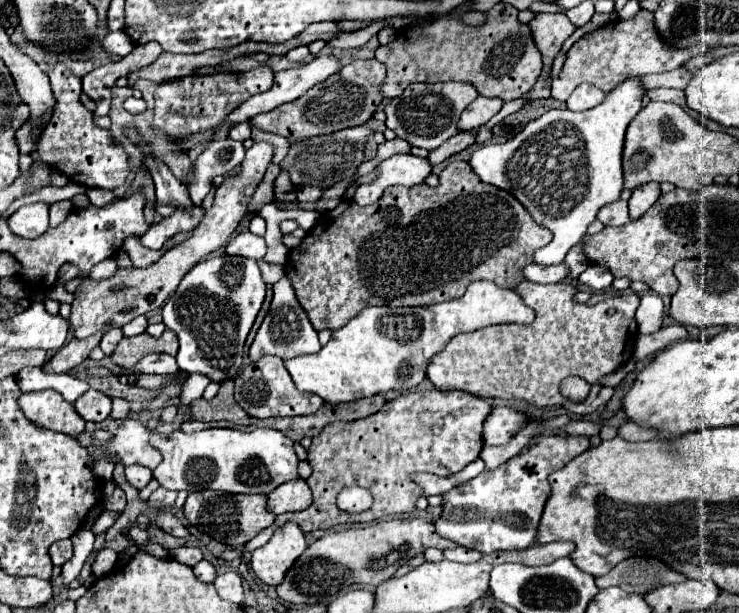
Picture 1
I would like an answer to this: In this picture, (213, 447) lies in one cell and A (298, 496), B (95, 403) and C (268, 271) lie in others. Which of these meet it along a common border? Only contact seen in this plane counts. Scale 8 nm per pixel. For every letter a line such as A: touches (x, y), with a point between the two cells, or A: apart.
A: touches (281, 484)
B: apart
C: apart

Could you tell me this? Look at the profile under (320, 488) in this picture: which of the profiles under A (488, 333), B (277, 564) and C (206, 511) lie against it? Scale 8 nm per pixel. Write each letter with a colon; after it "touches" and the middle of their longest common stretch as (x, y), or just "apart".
A: touches (462, 390)
B: touches (284, 524)
C: touches (270, 524)

